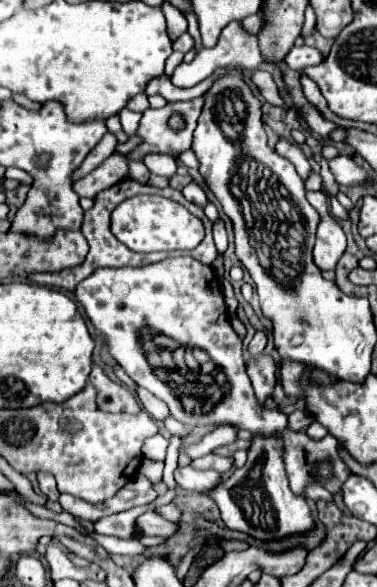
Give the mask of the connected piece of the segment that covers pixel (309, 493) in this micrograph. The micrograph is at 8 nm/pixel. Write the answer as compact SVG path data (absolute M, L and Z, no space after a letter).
M311 484L311 486L307 486L307 488L305 488L305 496L307 496L307 498L311 498L311 500L315 500L315 502L319 502L319 500L333 502L331 492L327 492L325 488L321 488L319 484Z

